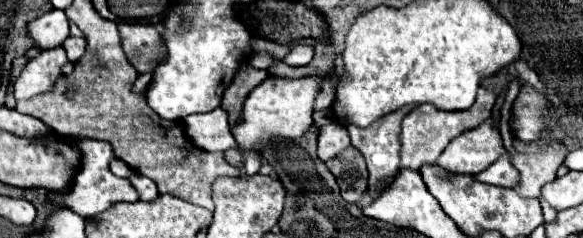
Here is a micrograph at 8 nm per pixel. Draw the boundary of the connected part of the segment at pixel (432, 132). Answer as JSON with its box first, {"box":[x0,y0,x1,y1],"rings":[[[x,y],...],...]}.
{"box":[400,87,496,171],"rings":[[[480,87],[474,105],[470,109],[464,109],[464,111],[440,111],[440,109],[436,109],[430,103],[416,105],[402,121],[400,169],[414,169],[414,171],[418,171],[422,163],[434,163],[438,159],[438,155],[442,153],[442,149],[450,143],[450,139],[458,137],[464,131],[470,131],[470,129],[482,125],[490,117],[494,101],[496,101],[496,93]]]}

